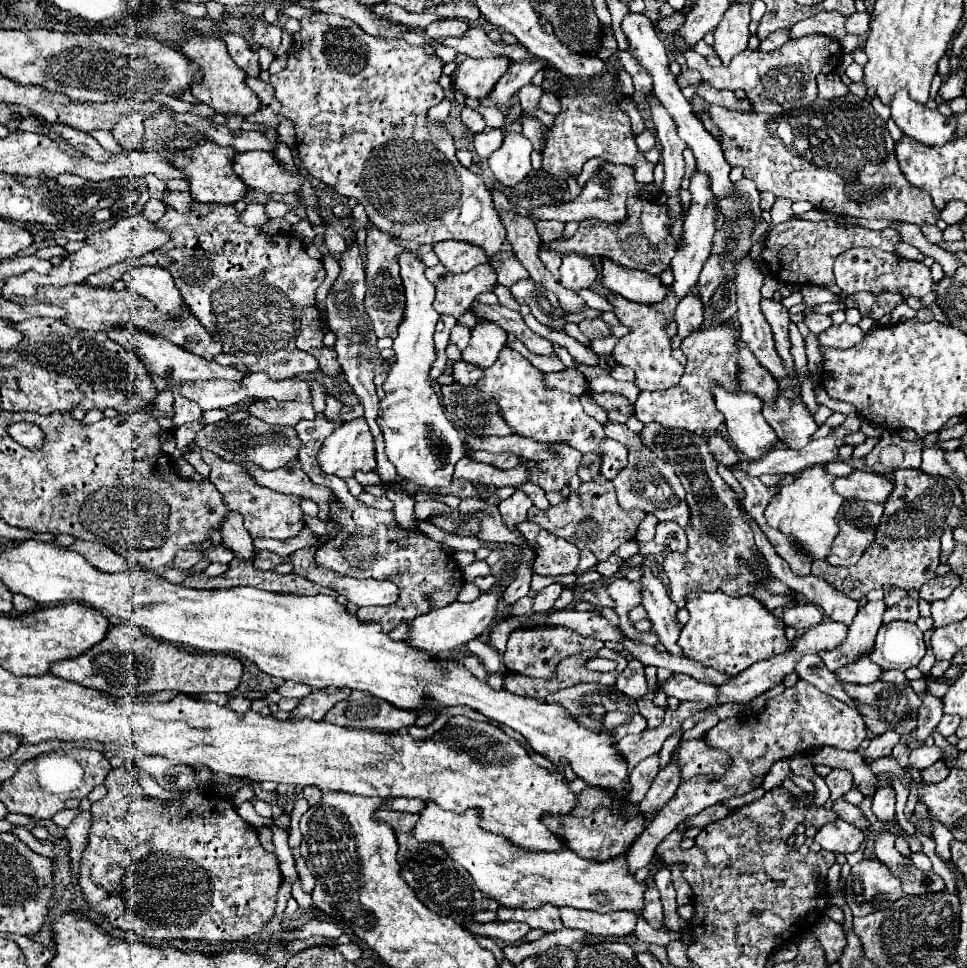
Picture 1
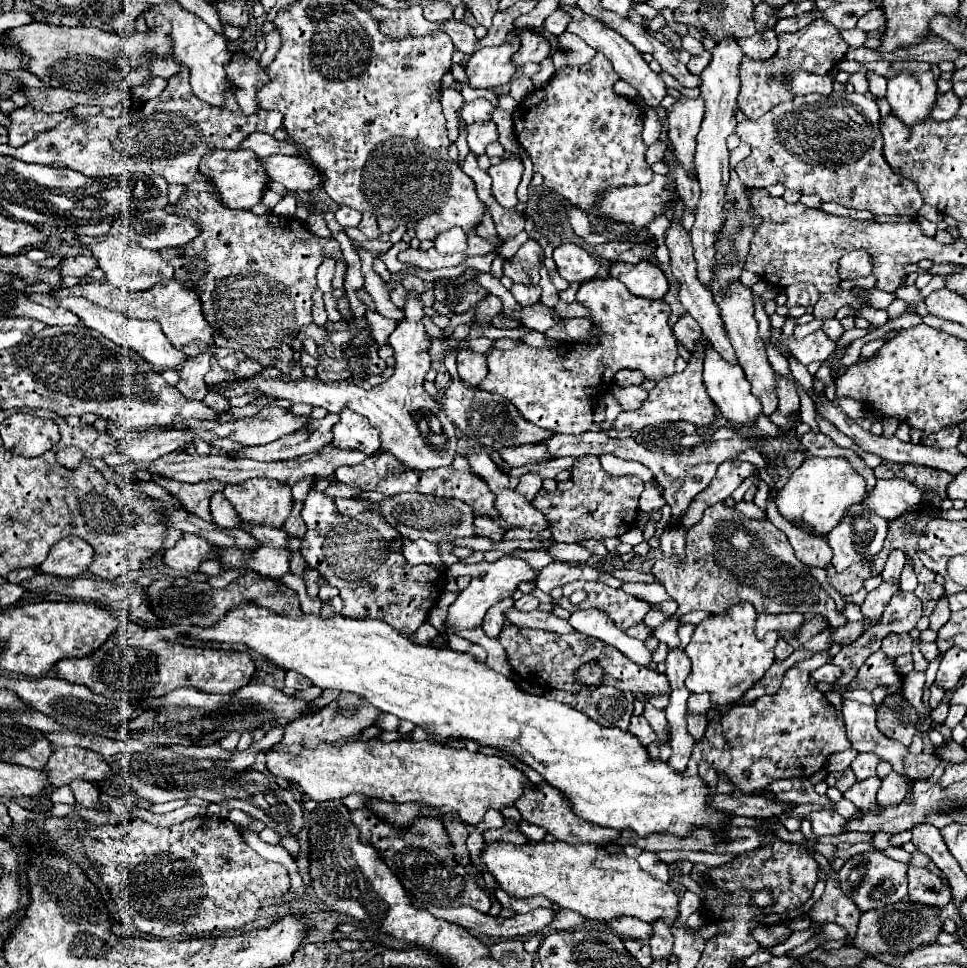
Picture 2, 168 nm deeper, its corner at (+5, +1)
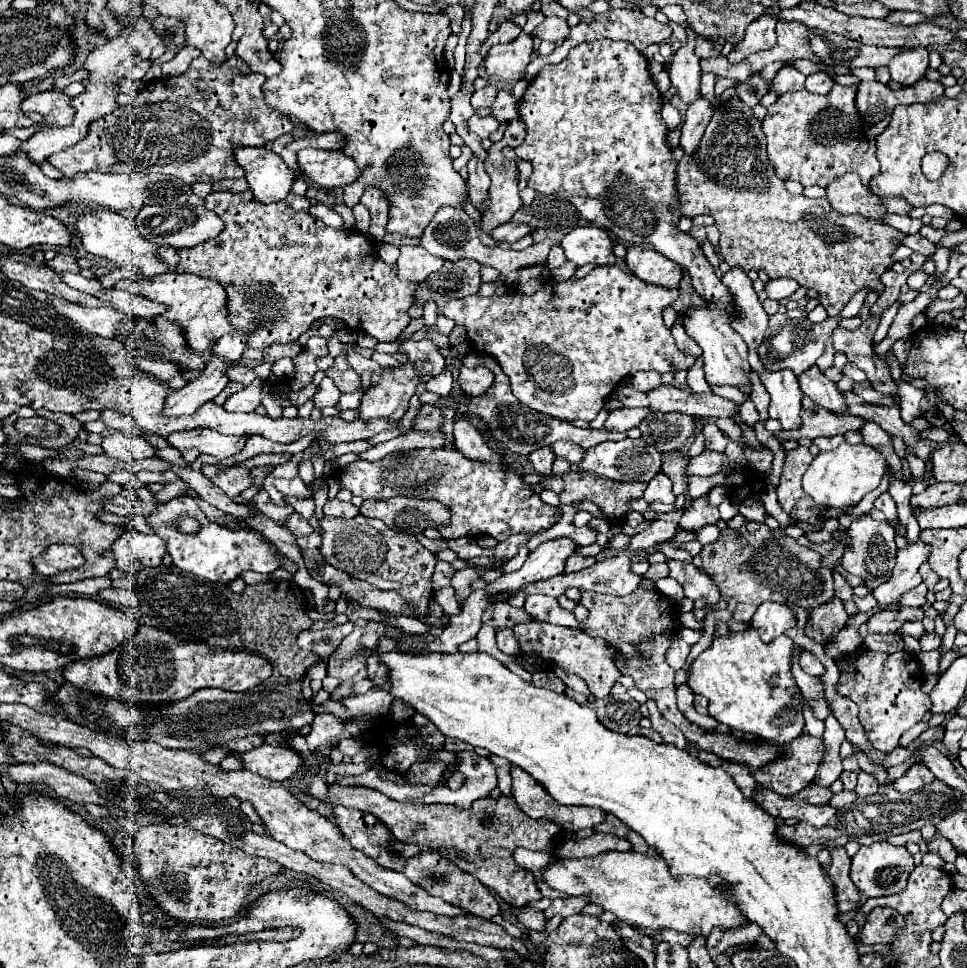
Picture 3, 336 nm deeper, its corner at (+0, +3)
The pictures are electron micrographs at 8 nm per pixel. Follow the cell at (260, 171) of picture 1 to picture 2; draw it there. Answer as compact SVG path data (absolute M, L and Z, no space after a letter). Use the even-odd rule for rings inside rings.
M269 156L269 158L261 158L259 162L267 170L271 184L283 186L289 192L311 192L323 182L323 174L307 158L301 156Z

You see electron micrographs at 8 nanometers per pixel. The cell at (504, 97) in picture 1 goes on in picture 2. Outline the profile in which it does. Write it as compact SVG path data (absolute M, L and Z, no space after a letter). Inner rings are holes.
M525 30L521 32L521 48L515 54L515 66L521 68L527 62L541 62L549 56L549 52L551 52L551 42L547 36Z

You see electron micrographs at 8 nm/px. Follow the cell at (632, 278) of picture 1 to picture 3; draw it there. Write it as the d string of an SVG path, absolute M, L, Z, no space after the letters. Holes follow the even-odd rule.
M630 246L626 252L626 266L634 276L638 276L646 284L654 284L660 288L674 288L682 278L682 268L660 252Z

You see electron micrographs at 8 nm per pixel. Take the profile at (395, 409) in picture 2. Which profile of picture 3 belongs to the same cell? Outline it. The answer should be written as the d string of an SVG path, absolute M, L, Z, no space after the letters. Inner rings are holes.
M420 404L418 414L412 420L412 430L418 430L418 432L440 432L440 430L444 430L442 410L444 410L442 406Z

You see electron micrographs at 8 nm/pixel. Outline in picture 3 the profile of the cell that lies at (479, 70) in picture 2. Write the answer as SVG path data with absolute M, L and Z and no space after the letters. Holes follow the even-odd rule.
M520 32L516 40L508 44L492 46L482 64L488 76L496 76L508 82L518 82L526 76L530 54L532 54L532 36L526 32Z

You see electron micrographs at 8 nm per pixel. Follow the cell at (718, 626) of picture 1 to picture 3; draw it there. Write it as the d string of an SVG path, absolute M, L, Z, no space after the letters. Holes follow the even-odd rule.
M748 626L744 632L716 636L712 644L690 664L688 686L694 694L710 700L708 712L732 730L754 734L774 744L786 744L802 734L802 704L792 698L796 682L790 674L790 654L794 642L778 636L770 644L762 642L758 630Z

